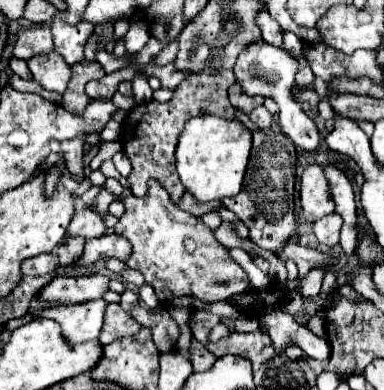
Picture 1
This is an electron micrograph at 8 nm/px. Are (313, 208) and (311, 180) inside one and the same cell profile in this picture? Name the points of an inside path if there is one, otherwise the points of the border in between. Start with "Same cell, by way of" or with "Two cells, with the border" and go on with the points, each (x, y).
Same cell, by way of (308, 199)

